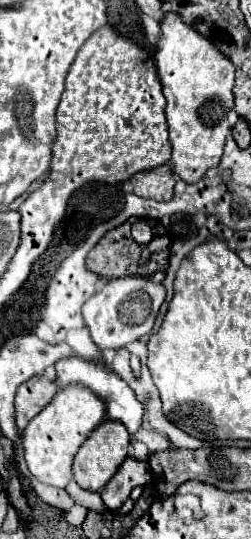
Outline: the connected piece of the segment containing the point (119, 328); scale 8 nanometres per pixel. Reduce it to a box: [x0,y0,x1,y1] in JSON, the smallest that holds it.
[83,276,165,350]

